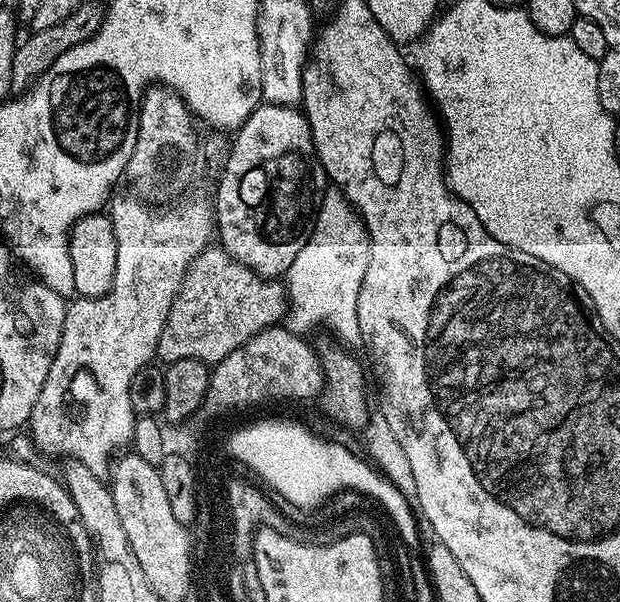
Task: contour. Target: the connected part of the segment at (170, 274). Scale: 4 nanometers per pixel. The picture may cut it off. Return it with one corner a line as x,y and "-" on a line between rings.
121,192
115,193
108,203
108,216
112,220
112,228
116,232
116,272
114,273
114,280
110,285
110,291
99,298
75,297
73,301
67,305
66,323
64,324
64,332
60,340
58,355
52,360
52,368
48,372
48,380
44,380
44,388
36,400
36,408
32,408
32,416
28,423
28,431
30,430
31,436
34,437
35,444
38,445
44,453
66,454
62,456
69,456
73,461
84,463
84,465
92,470
96,477
101,479
105,479
108,471
111,469
112,457
110,458
110,454
115,453
114,455
117,455
119,452
125,451
133,440
136,415
132,408
132,400
130,399
132,376
136,376
136,372
140,372
155,361
158,353
160,332
164,332
164,324
168,320
168,312
172,308
172,304
180,292
182,281
185,280
187,272
190,271
190,266
194,262
194,258
200,256
200,252
204,252
208,249
216,234
214,208
209,197
190,198
191,196
186,196
179,201
183,201
179,206
174,206
175,204
165,206
162,204
151,204
141,197
135,196
133,193
130,194
121,194

